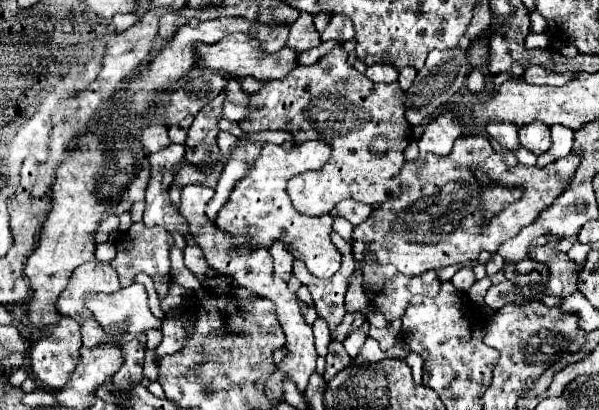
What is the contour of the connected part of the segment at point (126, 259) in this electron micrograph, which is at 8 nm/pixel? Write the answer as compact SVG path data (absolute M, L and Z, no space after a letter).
M133 223L127 233L119 235L119 239L115 241L115 245L117 245L117 255L111 261L111 267L117 271L121 285L131 285L133 277L137 273L147 273L153 279L159 297L165 297L167 289L169 289L169 283L171 283L169 249L173 247L173 237L165 229L145 227L143 223Z

